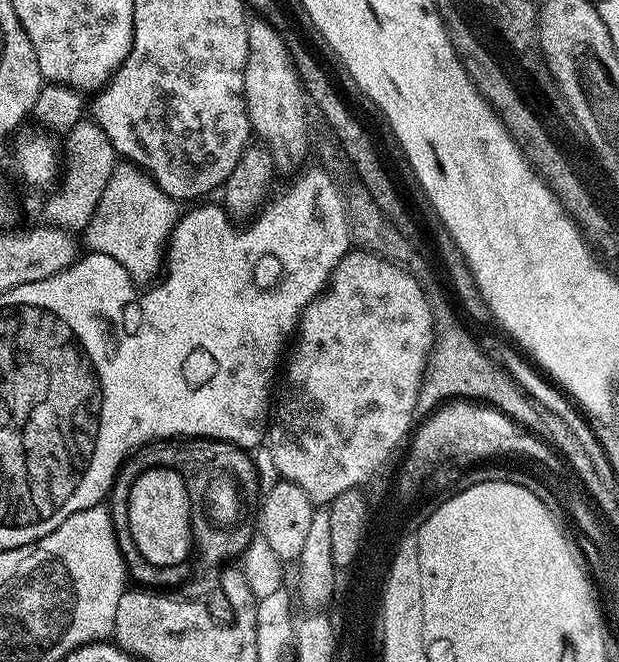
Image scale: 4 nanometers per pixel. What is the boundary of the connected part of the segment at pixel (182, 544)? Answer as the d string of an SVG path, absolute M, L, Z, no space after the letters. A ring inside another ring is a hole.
M151 468L142 473L128 492L128 529L142 557L154 566L185 563L192 552L191 506L188 488L176 468Z

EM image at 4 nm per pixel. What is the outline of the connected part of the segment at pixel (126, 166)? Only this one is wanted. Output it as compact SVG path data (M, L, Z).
M120 162L102 190L97 208L82 232L82 240L84 237L91 251L110 254L114 262L122 262L133 281L152 282L161 275L168 235L181 215L178 201L166 195L147 172L140 171L135 164Z

